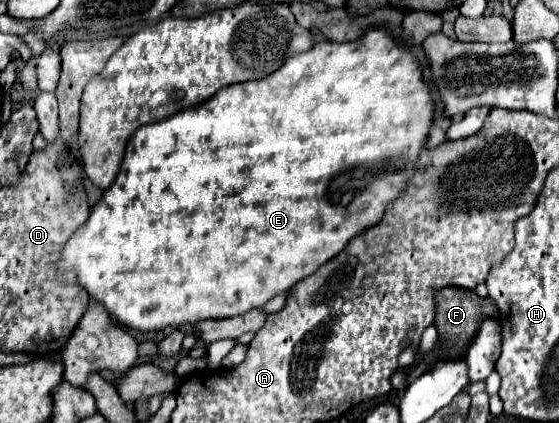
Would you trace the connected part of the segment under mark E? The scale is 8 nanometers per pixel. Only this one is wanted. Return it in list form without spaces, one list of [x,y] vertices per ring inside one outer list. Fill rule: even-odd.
[[[370,29],[356,41],[346,43],[320,41],[310,51],[290,57],[278,71],[264,79],[230,85],[218,91],[218,95],[208,99],[204,105],[190,107],[170,119],[140,127],[126,145],[124,163],[116,181],[108,191],[104,191],[102,201],[92,209],[84,227],[80,227],[66,243],[66,249],[62,249],[58,271],[76,271],[80,285],[92,299],[102,301],[112,319],[138,331],[162,331],[168,325],[180,327],[184,323],[196,325],[202,319],[226,319],[258,309],[272,297],[290,291],[290,287],[306,275],[312,275],[318,267],[322,267],[322,263],[336,257],[352,237],[364,233],[366,227],[374,227],[384,217],[388,203],[406,191],[408,179],[416,171],[418,155],[426,145],[432,121],[434,99],[422,77],[420,61],[408,51],[408,47],[394,41],[386,29]]]

